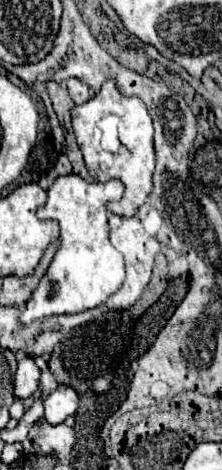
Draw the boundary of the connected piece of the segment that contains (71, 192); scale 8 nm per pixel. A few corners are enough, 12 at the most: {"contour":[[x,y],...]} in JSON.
{"contour":[[59,176],[61,246],[19,318],[95,308],[125,280],[105,206],[121,180]]}

